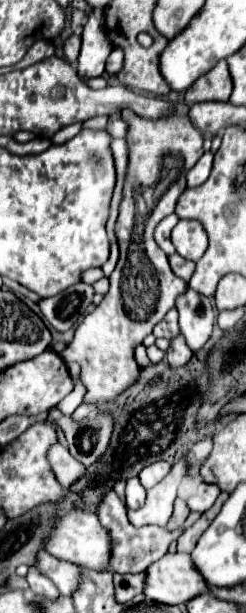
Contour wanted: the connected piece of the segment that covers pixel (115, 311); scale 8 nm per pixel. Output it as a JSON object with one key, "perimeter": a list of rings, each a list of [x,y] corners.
{"perimeter":[[[172,103],[164,119],[146,119],[125,108],[121,116],[128,123],[130,163],[124,183],[124,199],[116,223],[120,261],[110,275],[110,291],[102,303],[88,313],[76,327],[72,343],[60,353],[66,363],[78,361],[86,395],[82,403],[96,407],[112,403],[128,391],[140,377],[134,349],[152,333],[154,325],[174,307],[178,295],[186,293],[188,283],[170,269],[166,253],[154,241],[156,223],[174,213],[176,201],[186,189],[186,171],[202,157],[202,133],[188,119],[186,103]]]}

